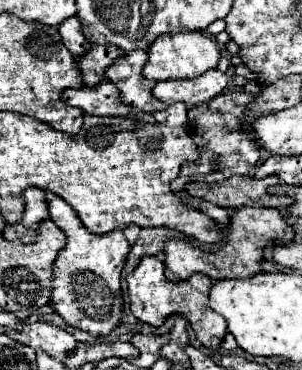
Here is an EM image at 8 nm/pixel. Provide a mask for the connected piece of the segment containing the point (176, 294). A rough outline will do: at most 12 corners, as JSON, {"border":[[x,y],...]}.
{"border":[[157,257],[127,275],[131,313],[159,327],[179,313],[211,351],[227,333],[211,279],[169,281]]}

